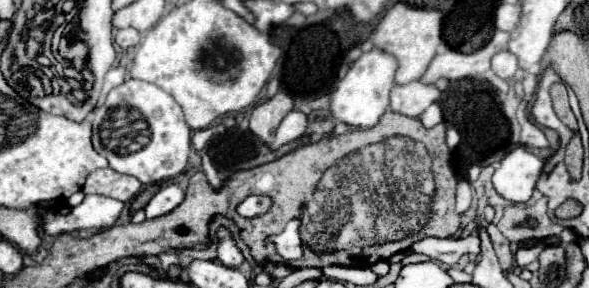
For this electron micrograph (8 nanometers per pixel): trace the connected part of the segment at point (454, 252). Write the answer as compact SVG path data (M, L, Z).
M473 233L469 237L459 237L459 239L453 239L453 237L447 237L447 239L425 237L417 243L413 243L409 247L409 251L427 255L431 261L439 261L439 263L451 267L467 253L479 255L479 237L477 237L477 233Z

